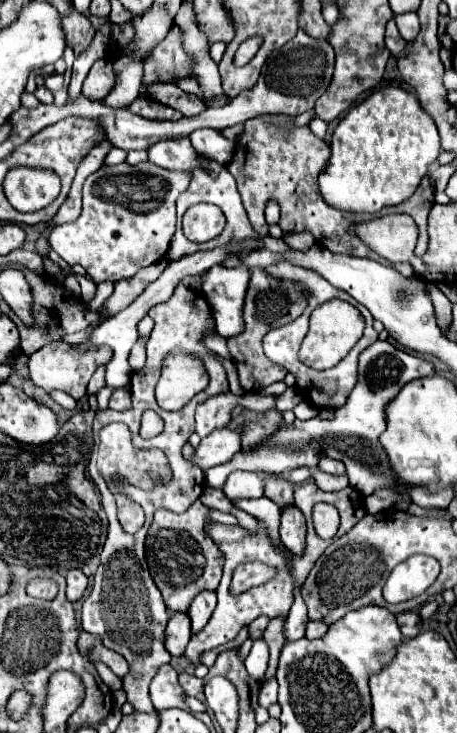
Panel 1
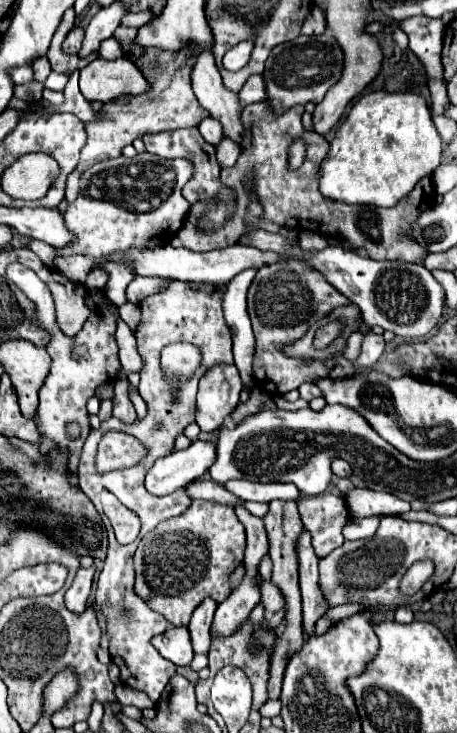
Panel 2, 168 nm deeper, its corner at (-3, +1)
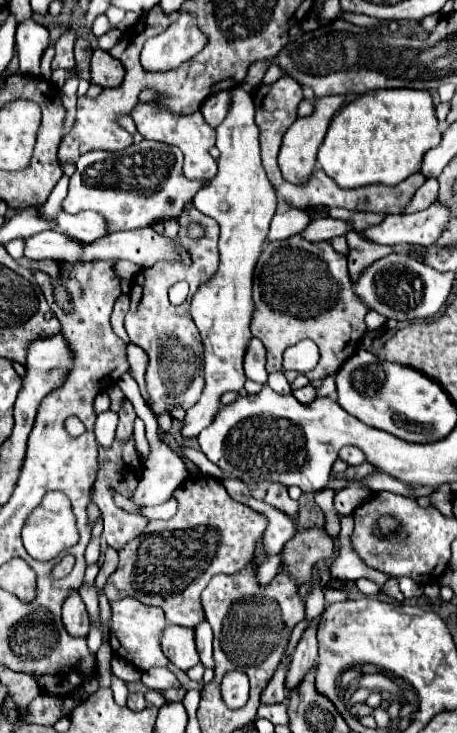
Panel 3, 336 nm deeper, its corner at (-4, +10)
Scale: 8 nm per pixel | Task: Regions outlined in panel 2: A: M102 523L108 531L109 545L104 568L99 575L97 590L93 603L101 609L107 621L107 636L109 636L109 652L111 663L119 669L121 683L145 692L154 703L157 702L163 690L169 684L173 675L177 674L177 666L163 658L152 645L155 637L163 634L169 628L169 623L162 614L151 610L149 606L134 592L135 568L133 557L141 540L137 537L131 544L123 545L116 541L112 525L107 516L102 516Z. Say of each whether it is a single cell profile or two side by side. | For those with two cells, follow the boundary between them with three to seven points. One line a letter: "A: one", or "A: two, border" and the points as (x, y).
A: one

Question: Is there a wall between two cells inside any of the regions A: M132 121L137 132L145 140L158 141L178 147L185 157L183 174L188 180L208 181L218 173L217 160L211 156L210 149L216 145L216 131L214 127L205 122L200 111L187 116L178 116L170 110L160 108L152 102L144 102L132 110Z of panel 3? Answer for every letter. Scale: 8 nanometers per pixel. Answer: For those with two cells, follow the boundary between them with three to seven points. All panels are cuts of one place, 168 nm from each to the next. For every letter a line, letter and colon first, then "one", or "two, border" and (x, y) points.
A: one

